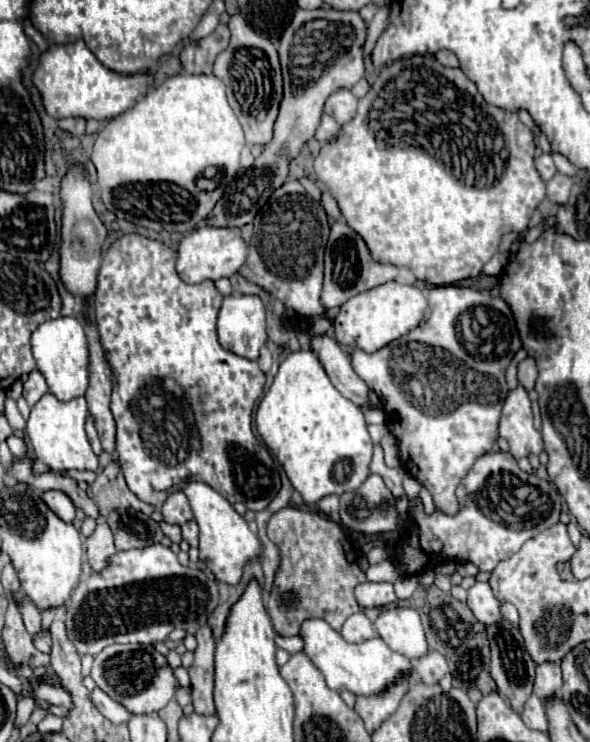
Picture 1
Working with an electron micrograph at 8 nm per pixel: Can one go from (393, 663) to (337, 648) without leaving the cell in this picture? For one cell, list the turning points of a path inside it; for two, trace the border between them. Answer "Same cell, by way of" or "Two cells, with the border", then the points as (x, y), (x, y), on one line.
Same cell, by way of (386, 666)

